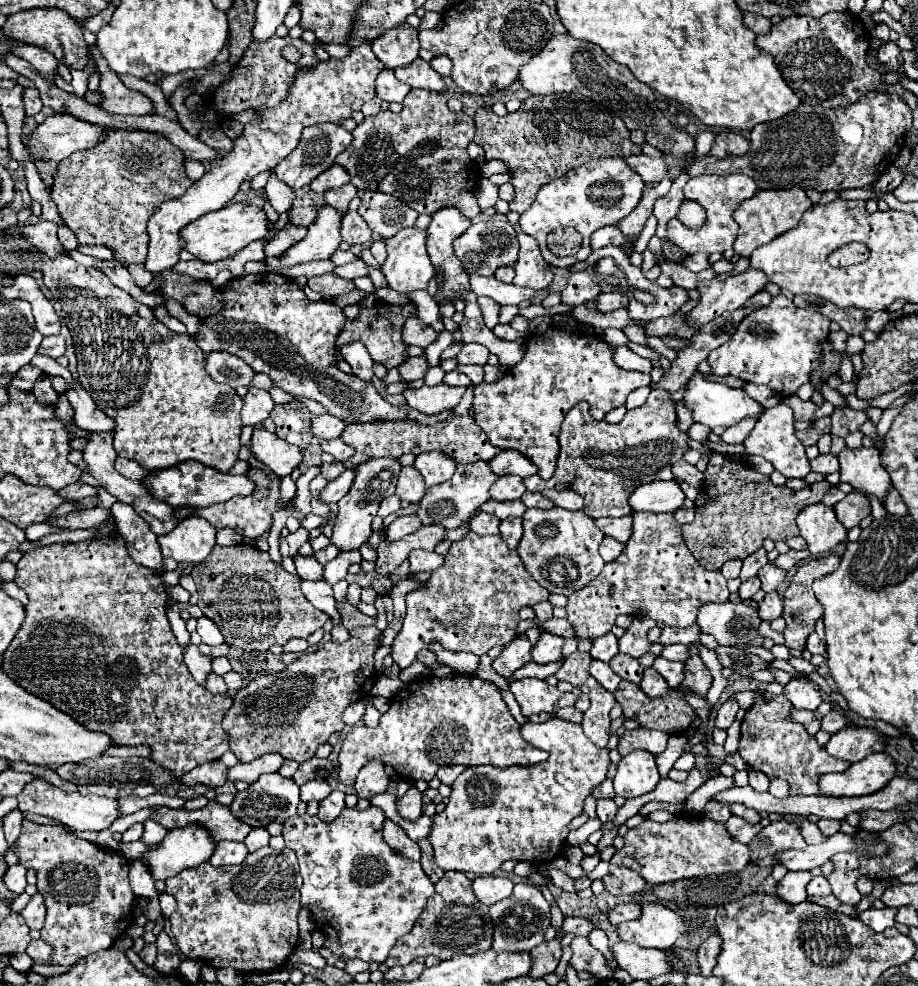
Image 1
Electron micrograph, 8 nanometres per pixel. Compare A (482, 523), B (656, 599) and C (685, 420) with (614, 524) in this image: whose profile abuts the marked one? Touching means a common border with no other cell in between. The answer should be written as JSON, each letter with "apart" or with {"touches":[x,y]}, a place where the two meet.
{"A":"apart","B":{"touches":[631,529]},"C":"apart"}

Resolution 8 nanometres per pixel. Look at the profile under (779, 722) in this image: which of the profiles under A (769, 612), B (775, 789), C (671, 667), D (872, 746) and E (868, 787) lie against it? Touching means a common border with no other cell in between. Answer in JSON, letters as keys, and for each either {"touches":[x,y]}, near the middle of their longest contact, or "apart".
{"A":"apart","B":{"touches":[783,780]},"C":"apart","D":{"touches":[835,756]},"E":{"touches":[829,772]}}

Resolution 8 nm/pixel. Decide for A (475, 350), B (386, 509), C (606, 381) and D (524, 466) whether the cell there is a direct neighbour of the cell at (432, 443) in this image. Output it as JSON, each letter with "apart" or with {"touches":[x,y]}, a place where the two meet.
{"A":"apart","B":"apart","C":{"touches":[487,435]},"D":{"touches":[496,454]}}

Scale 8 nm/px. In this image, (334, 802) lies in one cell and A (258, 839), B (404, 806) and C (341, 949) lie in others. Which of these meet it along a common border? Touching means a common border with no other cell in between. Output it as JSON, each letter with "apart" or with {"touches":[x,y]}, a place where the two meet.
{"A":"apart","B":"apart","C":{"touches":[332,820]}}

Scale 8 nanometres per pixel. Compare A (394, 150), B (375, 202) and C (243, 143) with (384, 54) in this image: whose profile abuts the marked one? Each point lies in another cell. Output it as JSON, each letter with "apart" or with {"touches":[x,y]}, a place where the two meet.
{"A":"apart","B":"apart","C":{"touches":[376,56]}}

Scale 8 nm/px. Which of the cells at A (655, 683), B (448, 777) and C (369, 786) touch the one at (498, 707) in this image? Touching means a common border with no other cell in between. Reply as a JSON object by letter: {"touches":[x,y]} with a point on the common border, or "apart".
{"A":"apart","B":{"touches":[450,764]},"C":{"touches":[364,764]}}

